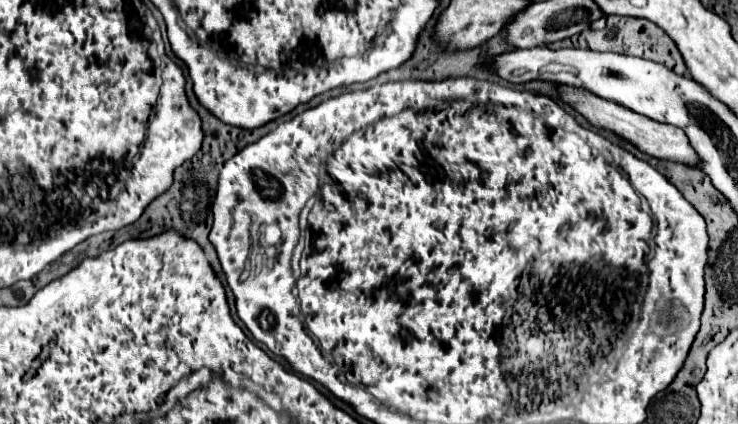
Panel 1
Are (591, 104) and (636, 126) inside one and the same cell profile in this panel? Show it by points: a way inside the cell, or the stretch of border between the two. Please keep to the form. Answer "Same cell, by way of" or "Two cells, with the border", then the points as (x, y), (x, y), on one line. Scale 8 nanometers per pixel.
Same cell, by way of (637, 124)

